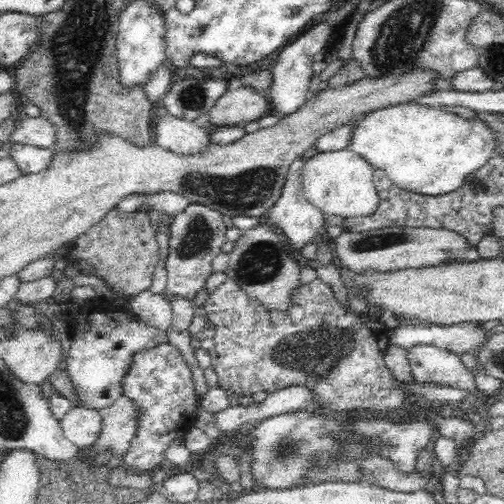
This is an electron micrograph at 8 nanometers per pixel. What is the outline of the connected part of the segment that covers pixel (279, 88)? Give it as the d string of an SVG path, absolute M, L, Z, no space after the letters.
M319 19L318 24L302 32L293 42L288 42L284 48L280 48L278 58L274 62L273 81L268 90L270 96L270 104L274 105L276 114L279 117L287 117L294 114L303 104L311 98L316 92L317 85L312 82L313 62L322 55L322 52L328 45L330 37L330 25L324 19Z

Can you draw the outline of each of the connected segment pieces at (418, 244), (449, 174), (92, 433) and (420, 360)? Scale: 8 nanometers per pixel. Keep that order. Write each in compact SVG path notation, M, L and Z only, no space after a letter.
M396 226L355 233L344 230L334 242L339 266L354 272L392 272L402 268L438 266L450 259L458 263L473 263L480 258L477 246L472 246L459 232L444 228Z
M400 103L376 109L355 124L349 149L364 158L376 170L384 171L388 179L400 189L427 197L452 194L464 186L468 176L486 166L488 160L500 152L497 132L488 128L479 116L464 118L449 113L443 107L420 106L416 103Z
M74 404L62 419L64 436L79 449L87 450L99 439L102 417L98 410Z
M416 344L407 349L411 374L419 383L431 383L450 388L462 388L476 396L480 390L475 377L462 364L460 356L433 344Z

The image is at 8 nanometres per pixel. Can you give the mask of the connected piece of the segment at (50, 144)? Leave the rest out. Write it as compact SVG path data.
M39 115L36 118L33 116L18 118L11 140L17 144L53 149L57 139L52 123Z

